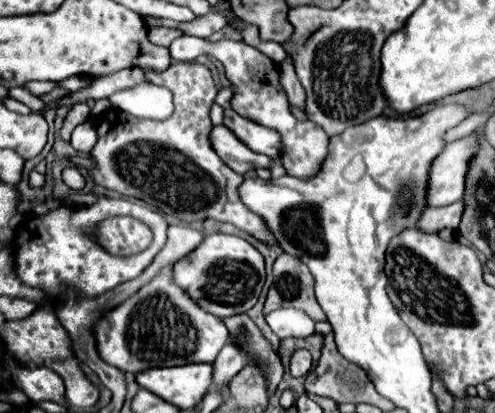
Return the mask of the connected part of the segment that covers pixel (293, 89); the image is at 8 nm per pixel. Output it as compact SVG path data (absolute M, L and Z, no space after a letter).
M286 55L286 59L282 61L280 69L282 69L282 87L284 87L284 91L288 93L290 105L294 105L294 107L298 107L298 109L304 109L306 93L304 93L304 87L300 85L300 81L298 81L298 77L296 77L296 73L294 73L292 57Z

